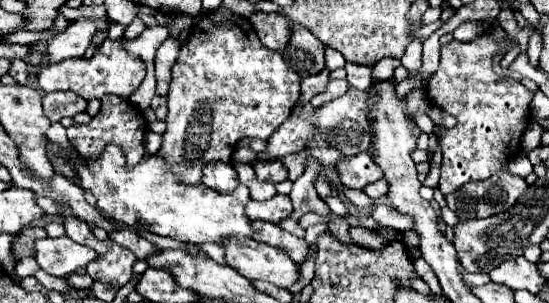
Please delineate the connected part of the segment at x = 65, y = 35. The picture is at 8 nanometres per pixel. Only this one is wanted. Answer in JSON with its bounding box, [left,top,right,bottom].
[39,19,109,67]

